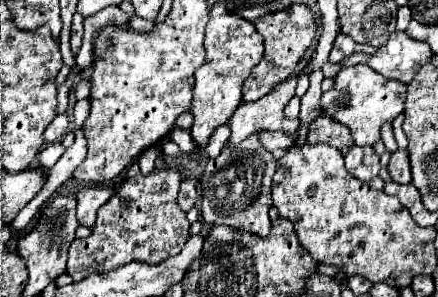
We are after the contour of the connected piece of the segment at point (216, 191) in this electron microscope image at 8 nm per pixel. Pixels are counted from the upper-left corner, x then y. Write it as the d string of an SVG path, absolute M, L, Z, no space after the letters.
M250 136L236 148L224 148L222 154L206 164L202 174L202 218L210 226L226 224L266 238L270 234L268 210L272 206L270 184L276 170L276 158L264 150L256 136Z

